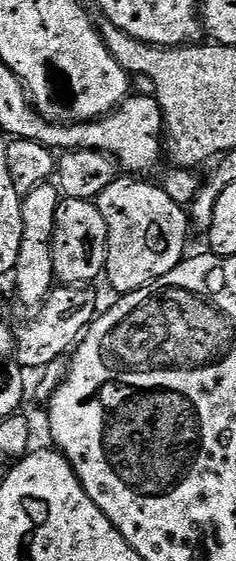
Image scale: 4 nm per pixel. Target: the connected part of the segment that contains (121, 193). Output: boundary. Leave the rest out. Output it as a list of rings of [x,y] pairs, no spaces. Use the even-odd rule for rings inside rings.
[[[121,175],[95,200],[95,204],[102,210],[102,218],[106,218],[108,231],[108,261],[104,267],[106,281],[116,294],[137,292],[148,284],[153,284],[158,278],[170,274],[185,259],[184,247],[188,244],[190,233],[190,216],[185,205],[174,202],[170,194],[159,184],[147,184],[147,179],[133,178],[131,175]]]

